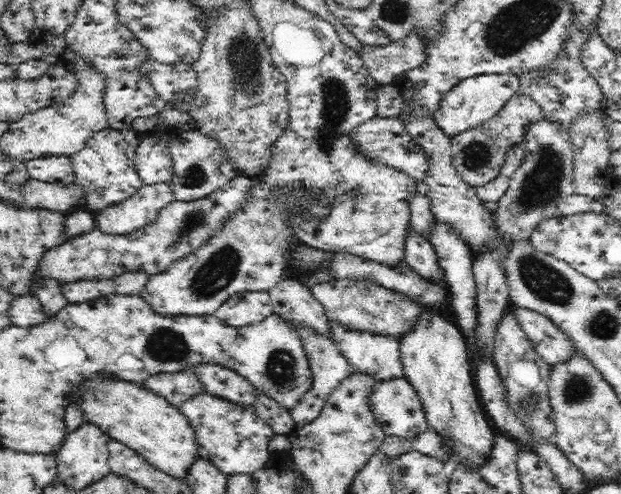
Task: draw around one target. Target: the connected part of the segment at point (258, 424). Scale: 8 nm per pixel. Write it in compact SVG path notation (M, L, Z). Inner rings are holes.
M204 394L187 400L180 408L196 431L207 459L224 475L252 475L269 460L273 428L264 422L254 405L232 402L219 395Z

